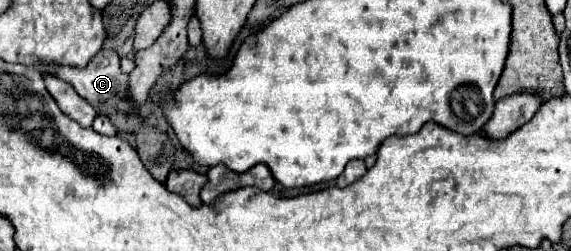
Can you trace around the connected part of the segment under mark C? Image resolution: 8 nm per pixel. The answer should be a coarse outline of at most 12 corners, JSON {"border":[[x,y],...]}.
{"border":[[114,50],[84,68],[52,68],[98,110],[130,108]]}

